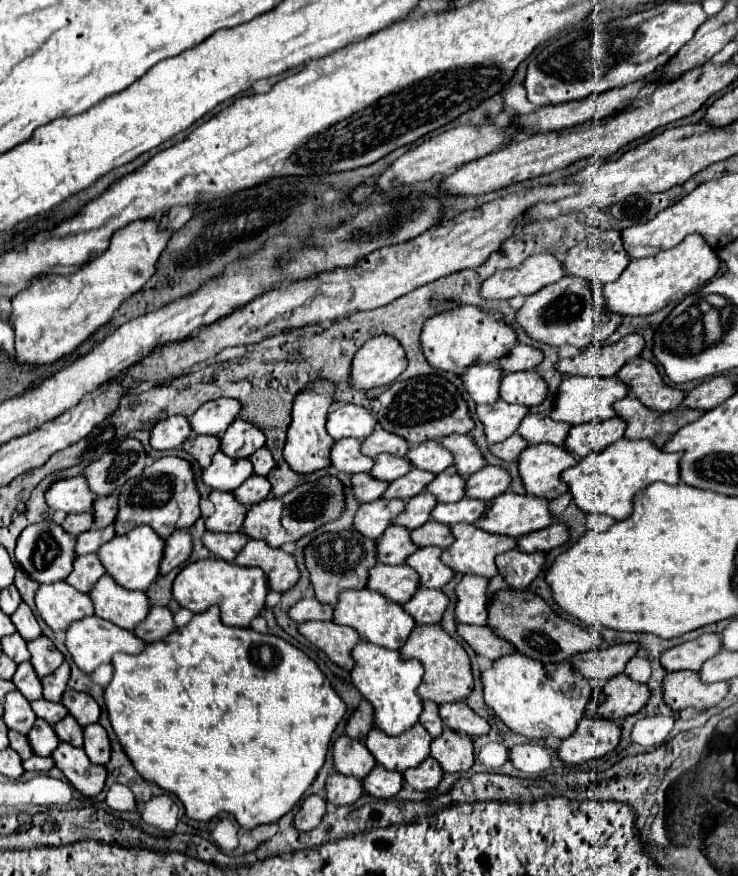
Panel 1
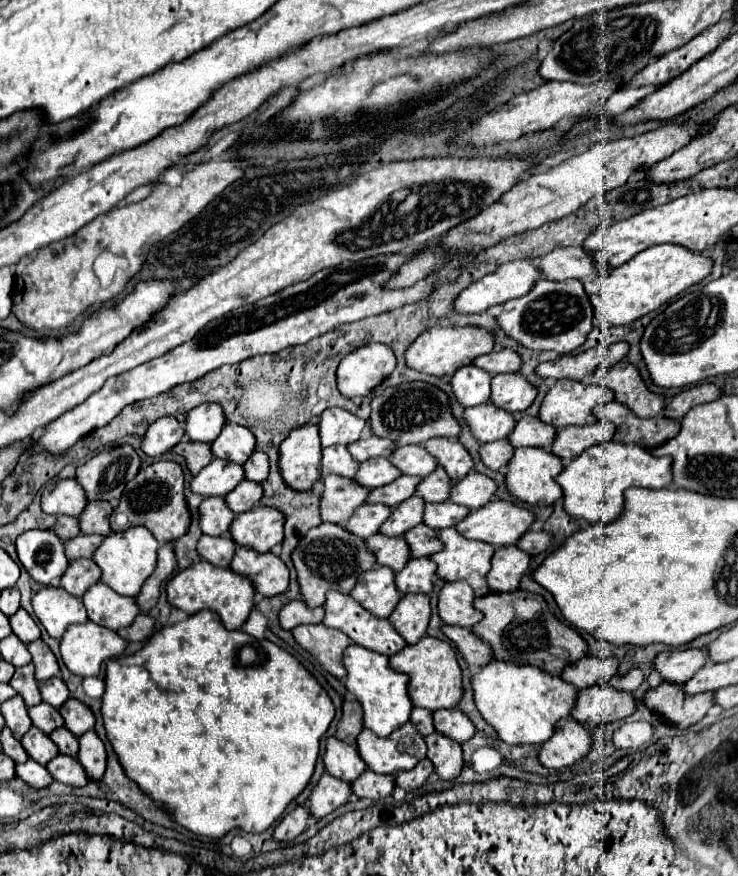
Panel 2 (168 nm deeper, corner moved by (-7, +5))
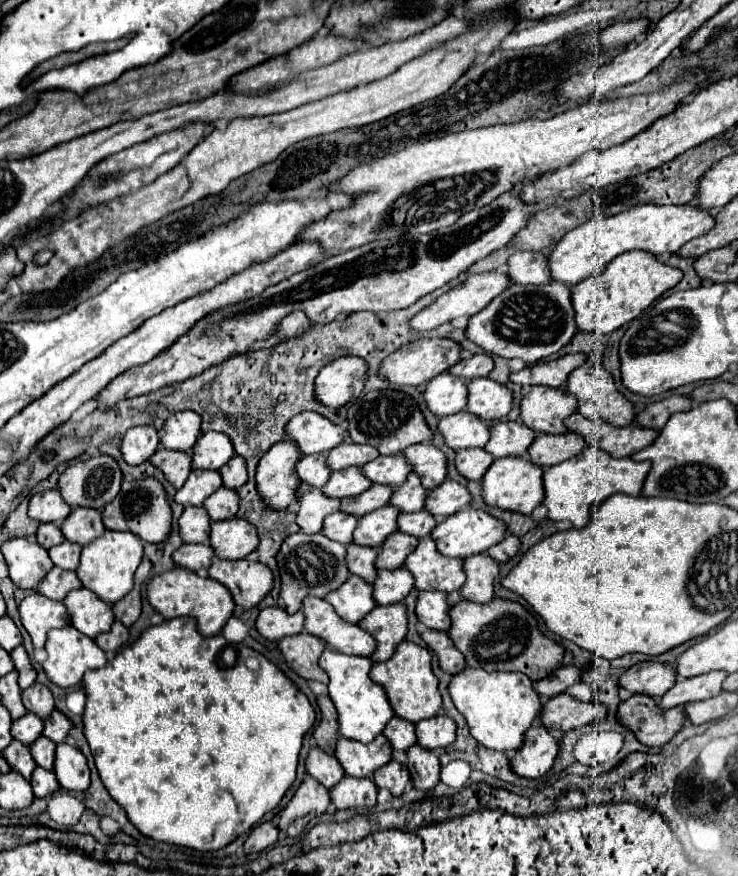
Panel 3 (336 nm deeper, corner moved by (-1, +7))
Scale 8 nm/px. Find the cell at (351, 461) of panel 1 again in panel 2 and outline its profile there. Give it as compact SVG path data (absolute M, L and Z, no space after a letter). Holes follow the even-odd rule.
M328 446L322 450L322 468L340 476L348 476L354 478L356 470L360 468L360 462L356 462L352 458L352 454L348 452L348 446Z

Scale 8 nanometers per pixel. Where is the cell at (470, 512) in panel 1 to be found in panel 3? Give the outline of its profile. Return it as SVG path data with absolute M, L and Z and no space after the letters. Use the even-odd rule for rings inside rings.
M416 512L410 516L398 516L398 530L416 538L426 538L432 528L434 528L436 520L432 516L426 516L426 512Z

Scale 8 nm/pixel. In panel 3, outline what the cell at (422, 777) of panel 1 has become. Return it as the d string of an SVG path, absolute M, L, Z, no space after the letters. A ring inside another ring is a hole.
M390 760L386 766L378 768L374 772L374 784L382 790L388 790L392 796L402 796L404 788L410 784L410 774L406 772L406 766L396 762L396 760Z

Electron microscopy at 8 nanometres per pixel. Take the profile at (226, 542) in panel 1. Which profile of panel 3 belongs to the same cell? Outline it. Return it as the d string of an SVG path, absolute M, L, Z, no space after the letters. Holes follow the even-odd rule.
M182 544L178 550L172 552L172 560L176 566L192 570L200 576L206 576L210 564L212 564L212 552L210 546L204 544Z

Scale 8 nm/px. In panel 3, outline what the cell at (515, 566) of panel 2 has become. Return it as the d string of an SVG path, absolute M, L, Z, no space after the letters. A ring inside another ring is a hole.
M478 554L464 560L464 574L466 582L460 588L464 600L476 604L488 604L494 598L494 580L498 578L498 562L490 560L490 556Z

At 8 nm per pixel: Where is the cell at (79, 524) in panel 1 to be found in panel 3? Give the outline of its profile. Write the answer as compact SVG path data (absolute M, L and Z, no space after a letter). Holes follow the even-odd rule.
M40 524L38 532L36 532L36 540L38 540L38 544L42 544L42 548L48 550L56 544L62 544L64 536L56 524Z

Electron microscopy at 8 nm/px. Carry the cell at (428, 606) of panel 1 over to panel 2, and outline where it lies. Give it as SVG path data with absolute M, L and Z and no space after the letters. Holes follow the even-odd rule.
M406 594L390 614L390 622L408 644L414 644L426 636L430 614L430 598L426 594Z

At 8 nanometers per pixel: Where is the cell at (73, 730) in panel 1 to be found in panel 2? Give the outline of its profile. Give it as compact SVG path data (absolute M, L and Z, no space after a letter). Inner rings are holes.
M60 726L56 728L50 738L56 742L56 746L60 748L62 754L70 754L70 756L76 756L78 754L78 738L76 734L72 734L66 726Z

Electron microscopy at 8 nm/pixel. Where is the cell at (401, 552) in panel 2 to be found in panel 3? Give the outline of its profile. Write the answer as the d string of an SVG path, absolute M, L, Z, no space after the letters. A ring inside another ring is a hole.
M354 544L348 546L348 552L346 552L346 566L348 566L348 572L366 580L368 584L374 582L374 576L376 576L376 570L374 570L374 556L376 556L376 550L372 548L358 548Z

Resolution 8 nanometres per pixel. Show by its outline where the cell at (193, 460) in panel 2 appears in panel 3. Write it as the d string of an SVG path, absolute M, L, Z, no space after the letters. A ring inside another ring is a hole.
M158 448L152 458L148 460L152 466L164 472L166 480L178 490L186 482L190 474L190 454L188 452L168 452L164 448Z

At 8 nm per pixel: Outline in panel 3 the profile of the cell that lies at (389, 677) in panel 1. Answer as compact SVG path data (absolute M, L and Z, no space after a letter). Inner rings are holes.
M326 648L318 664L330 678L328 694L338 710L338 734L362 744L372 742L388 724L388 720L394 716L394 712L390 708L384 688L380 688L380 684L372 682L368 676L372 668L370 660L358 656L342 656L340 652L332 652L330 648Z

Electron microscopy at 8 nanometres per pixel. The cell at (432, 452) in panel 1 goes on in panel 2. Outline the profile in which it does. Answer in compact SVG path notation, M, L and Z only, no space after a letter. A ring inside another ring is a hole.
M420 444L396 448L392 454L392 462L396 464L398 470L402 470L402 474L412 474L412 476L422 476L422 478L426 474L432 474L432 470L438 468L436 458L428 454L424 446Z

